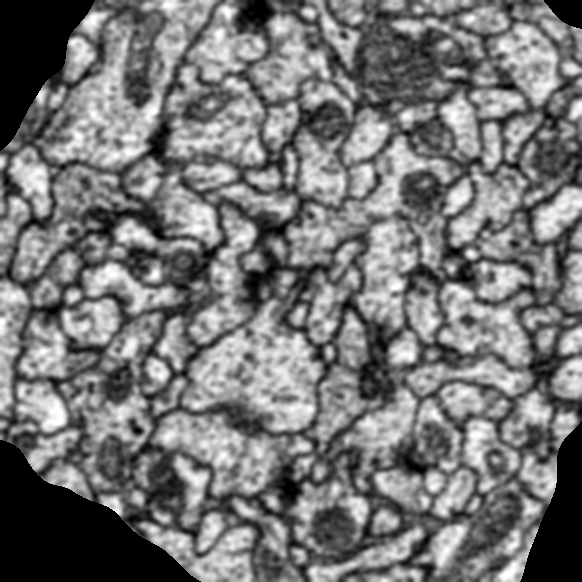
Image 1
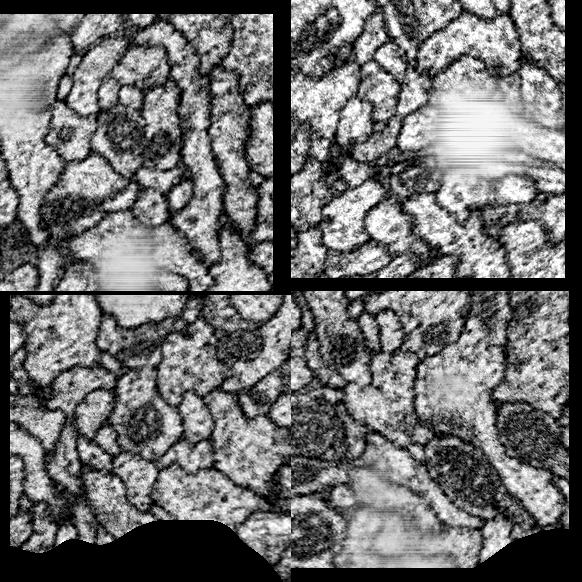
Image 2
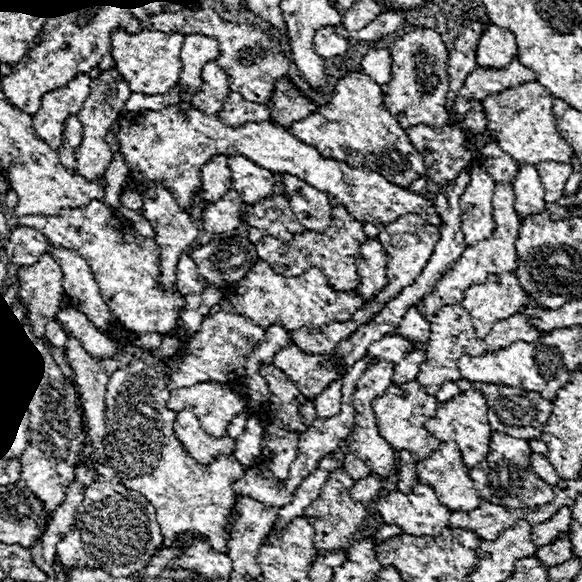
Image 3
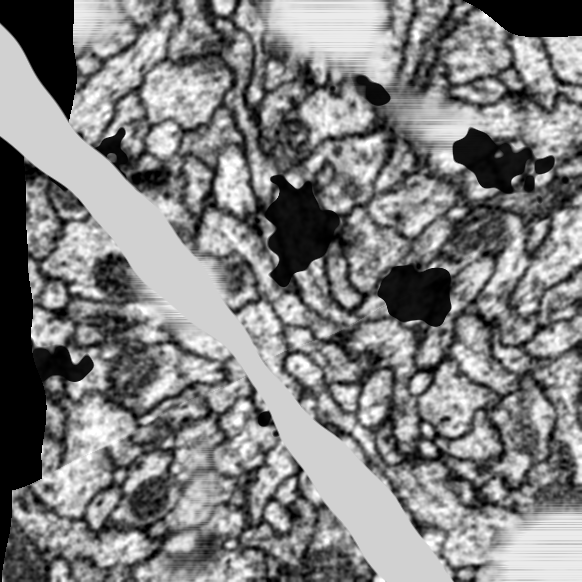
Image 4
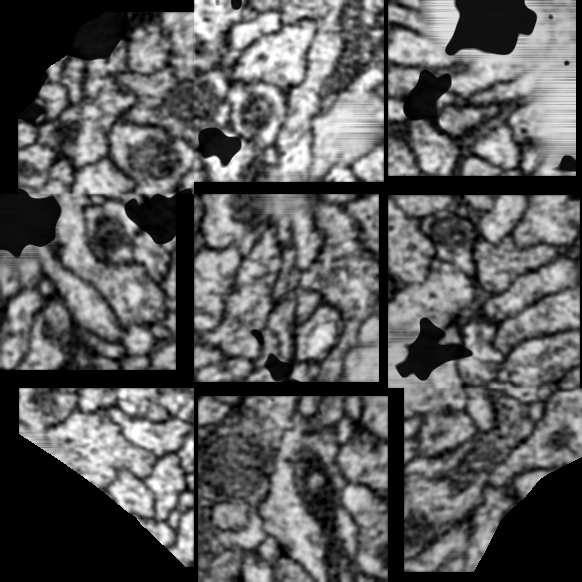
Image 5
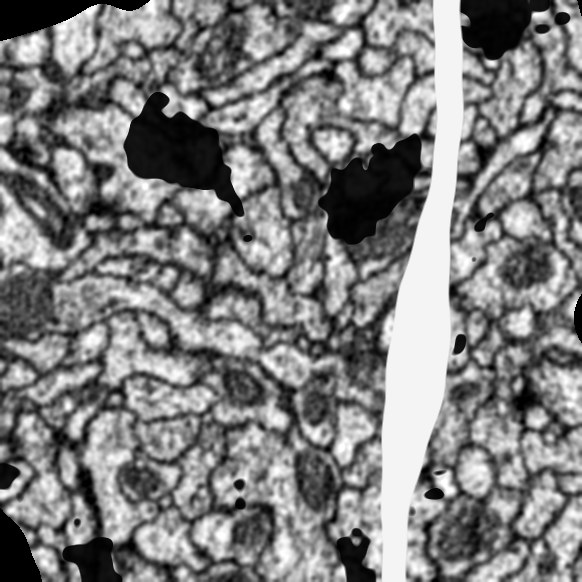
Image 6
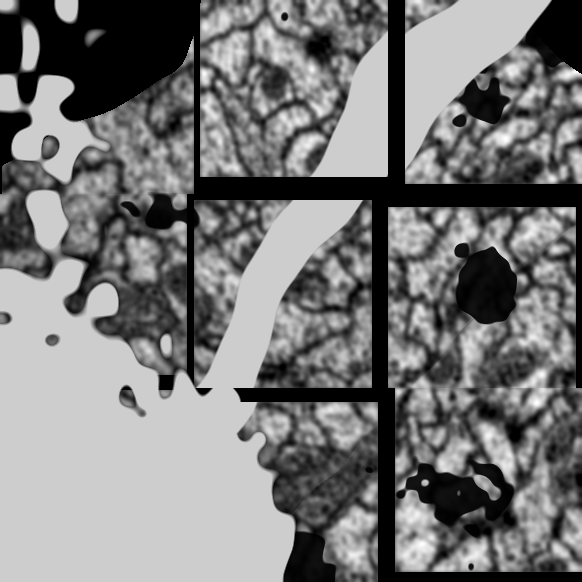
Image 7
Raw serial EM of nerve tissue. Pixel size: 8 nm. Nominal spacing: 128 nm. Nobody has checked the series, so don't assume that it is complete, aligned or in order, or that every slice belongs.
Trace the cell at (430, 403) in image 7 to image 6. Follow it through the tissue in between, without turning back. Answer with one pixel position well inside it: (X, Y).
(292, 180)

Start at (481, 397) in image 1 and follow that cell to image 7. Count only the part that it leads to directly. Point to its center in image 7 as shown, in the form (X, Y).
(77, 197)

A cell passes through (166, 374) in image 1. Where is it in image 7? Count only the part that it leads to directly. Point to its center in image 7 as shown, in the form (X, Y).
(450, 462)

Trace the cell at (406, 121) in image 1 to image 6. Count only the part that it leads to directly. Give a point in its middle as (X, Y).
(46, 352)

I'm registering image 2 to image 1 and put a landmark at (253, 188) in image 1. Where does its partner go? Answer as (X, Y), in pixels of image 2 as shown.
(381, 263)

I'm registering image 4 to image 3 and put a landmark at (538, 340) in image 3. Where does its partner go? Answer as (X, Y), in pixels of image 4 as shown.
(149, 341)

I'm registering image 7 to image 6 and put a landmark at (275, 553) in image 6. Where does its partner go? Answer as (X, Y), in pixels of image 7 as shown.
(134, 136)

